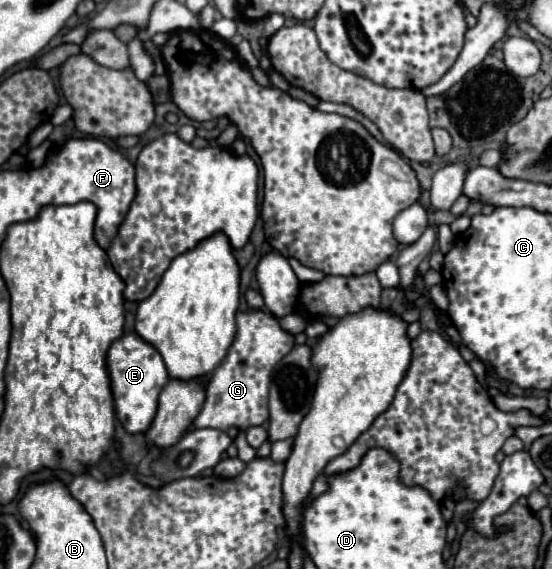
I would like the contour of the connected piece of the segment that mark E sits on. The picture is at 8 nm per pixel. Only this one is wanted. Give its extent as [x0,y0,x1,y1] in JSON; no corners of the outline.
[107,333,169,433]

